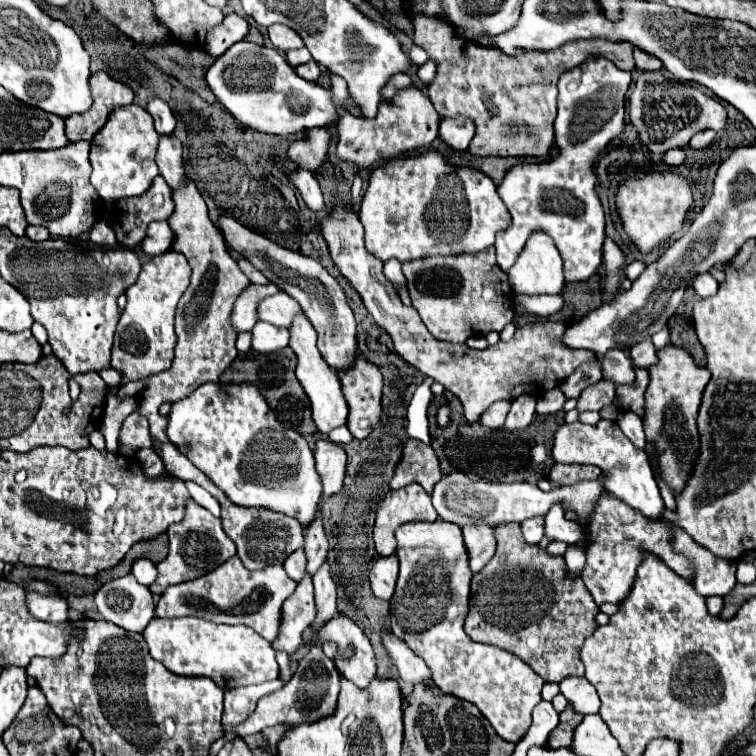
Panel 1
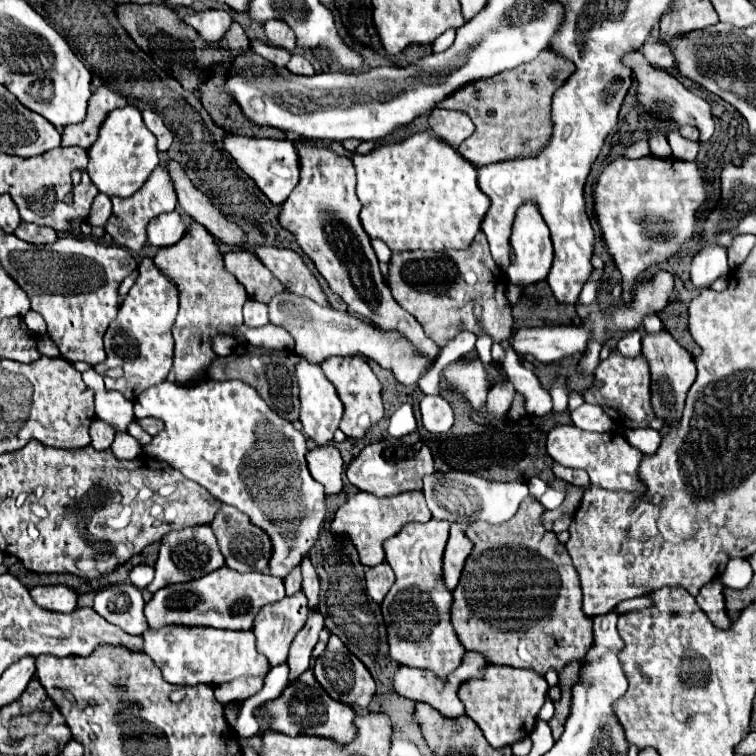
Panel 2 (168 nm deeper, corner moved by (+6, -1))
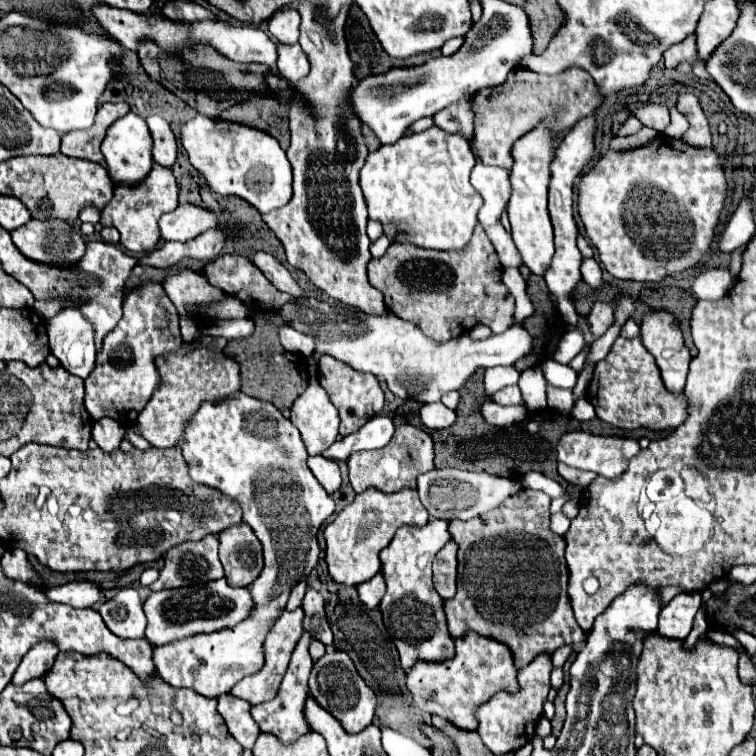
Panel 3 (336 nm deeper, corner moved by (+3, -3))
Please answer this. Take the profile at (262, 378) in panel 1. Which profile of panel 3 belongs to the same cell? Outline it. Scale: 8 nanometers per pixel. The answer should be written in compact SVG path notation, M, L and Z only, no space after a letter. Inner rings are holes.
M268 314L268 318L260 316L258 320L254 320L254 324L256 330L250 338L228 342L224 352L232 356L240 366L240 390L254 398L274 402L274 406L288 418L294 400L308 386L308 360L300 354L290 354L288 350L282 350L276 334L276 328L284 324L280 314Z

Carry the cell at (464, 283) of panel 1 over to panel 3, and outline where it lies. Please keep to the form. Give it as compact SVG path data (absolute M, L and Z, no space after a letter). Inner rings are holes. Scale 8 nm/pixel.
M480 224L462 250L438 252L412 244L392 244L382 258L370 260L368 278L384 294L390 312L414 322L434 342L468 334L478 322L490 326L494 334L502 334L514 324L514 296L502 282L502 264Z

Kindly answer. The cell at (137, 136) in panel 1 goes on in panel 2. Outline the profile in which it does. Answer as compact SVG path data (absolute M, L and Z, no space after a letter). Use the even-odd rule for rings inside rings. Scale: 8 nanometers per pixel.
M135 106L117 108L107 116L99 140L89 148L89 176L99 192L107 196L127 198L141 188L141 184L149 178L153 168L159 164L159 152L155 146L155 136L143 124L141 112Z

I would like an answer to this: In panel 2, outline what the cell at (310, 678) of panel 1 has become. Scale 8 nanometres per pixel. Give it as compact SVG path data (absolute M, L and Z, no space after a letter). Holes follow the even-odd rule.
M311 670L303 672L295 684L289 684L285 692L277 698L265 704L265 708L271 712L271 728L277 732L283 732L287 736L321 736L329 738L337 744L349 744L357 736L355 726L355 712L347 708L345 704L339 704L337 700L331 700L323 688L319 688L315 676Z

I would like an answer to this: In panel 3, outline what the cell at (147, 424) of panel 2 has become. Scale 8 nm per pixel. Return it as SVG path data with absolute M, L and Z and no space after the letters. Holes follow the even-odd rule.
M186 342L180 350L168 352L158 358L158 370L164 376L162 386L154 392L146 408L138 414L138 424L142 436L156 448L170 448L182 436L182 428L186 420L198 410L204 400L220 400L230 398L238 392L240 386L240 370L238 364L228 358L224 352L212 352L208 348L192 348L186 352Z

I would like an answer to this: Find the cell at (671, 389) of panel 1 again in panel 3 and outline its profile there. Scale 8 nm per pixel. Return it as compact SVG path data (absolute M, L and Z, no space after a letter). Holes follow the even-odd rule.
M646 312L644 320L640 324L640 338L642 338L644 348L656 358L656 364L660 368L666 390L670 390L672 394L684 392L686 378L688 378L688 364L690 364L692 356L690 356L688 348L684 346L682 332L680 332L674 316L670 312Z

